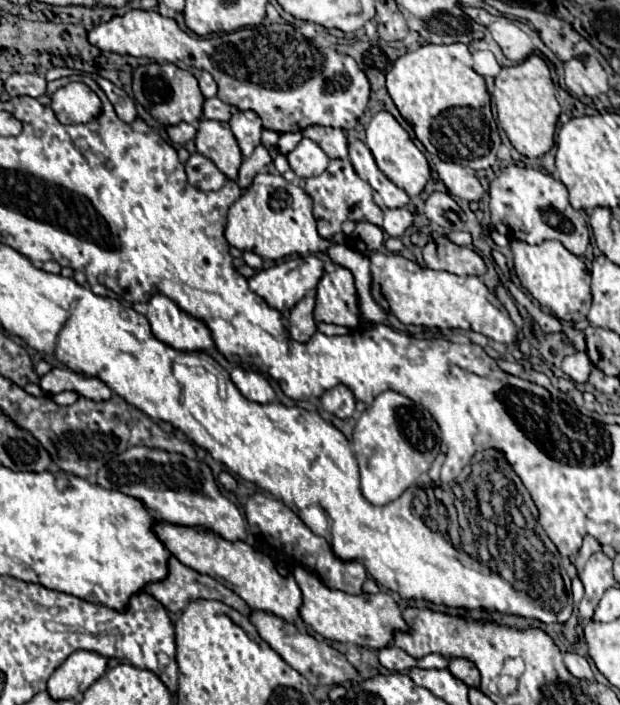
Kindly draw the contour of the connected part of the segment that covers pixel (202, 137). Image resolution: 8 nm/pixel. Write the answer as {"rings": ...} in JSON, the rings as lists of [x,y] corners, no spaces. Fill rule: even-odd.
{"rings":[[[201,120],[195,136],[197,152],[215,162],[215,166],[231,180],[237,178],[237,170],[241,164],[241,150],[227,122],[217,120]]]}

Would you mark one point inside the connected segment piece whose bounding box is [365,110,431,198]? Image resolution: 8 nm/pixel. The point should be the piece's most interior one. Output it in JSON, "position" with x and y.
{"position":[398,158]}

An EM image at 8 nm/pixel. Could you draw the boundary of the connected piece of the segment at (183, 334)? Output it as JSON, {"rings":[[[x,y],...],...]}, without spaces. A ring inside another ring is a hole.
{"rings":[[[155,294],[147,302],[147,320],[153,334],[181,352],[207,352],[215,348],[211,330],[199,318],[187,314],[165,294]]]}

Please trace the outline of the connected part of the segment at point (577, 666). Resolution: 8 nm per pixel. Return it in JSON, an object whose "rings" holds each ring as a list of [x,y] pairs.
{"rings":[[[569,652],[569,654],[565,656],[565,666],[567,666],[567,670],[569,670],[575,678],[593,682],[593,672],[591,672],[591,666],[587,664],[587,660],[585,660],[583,656],[577,656],[577,654],[571,654],[571,652]]]}

